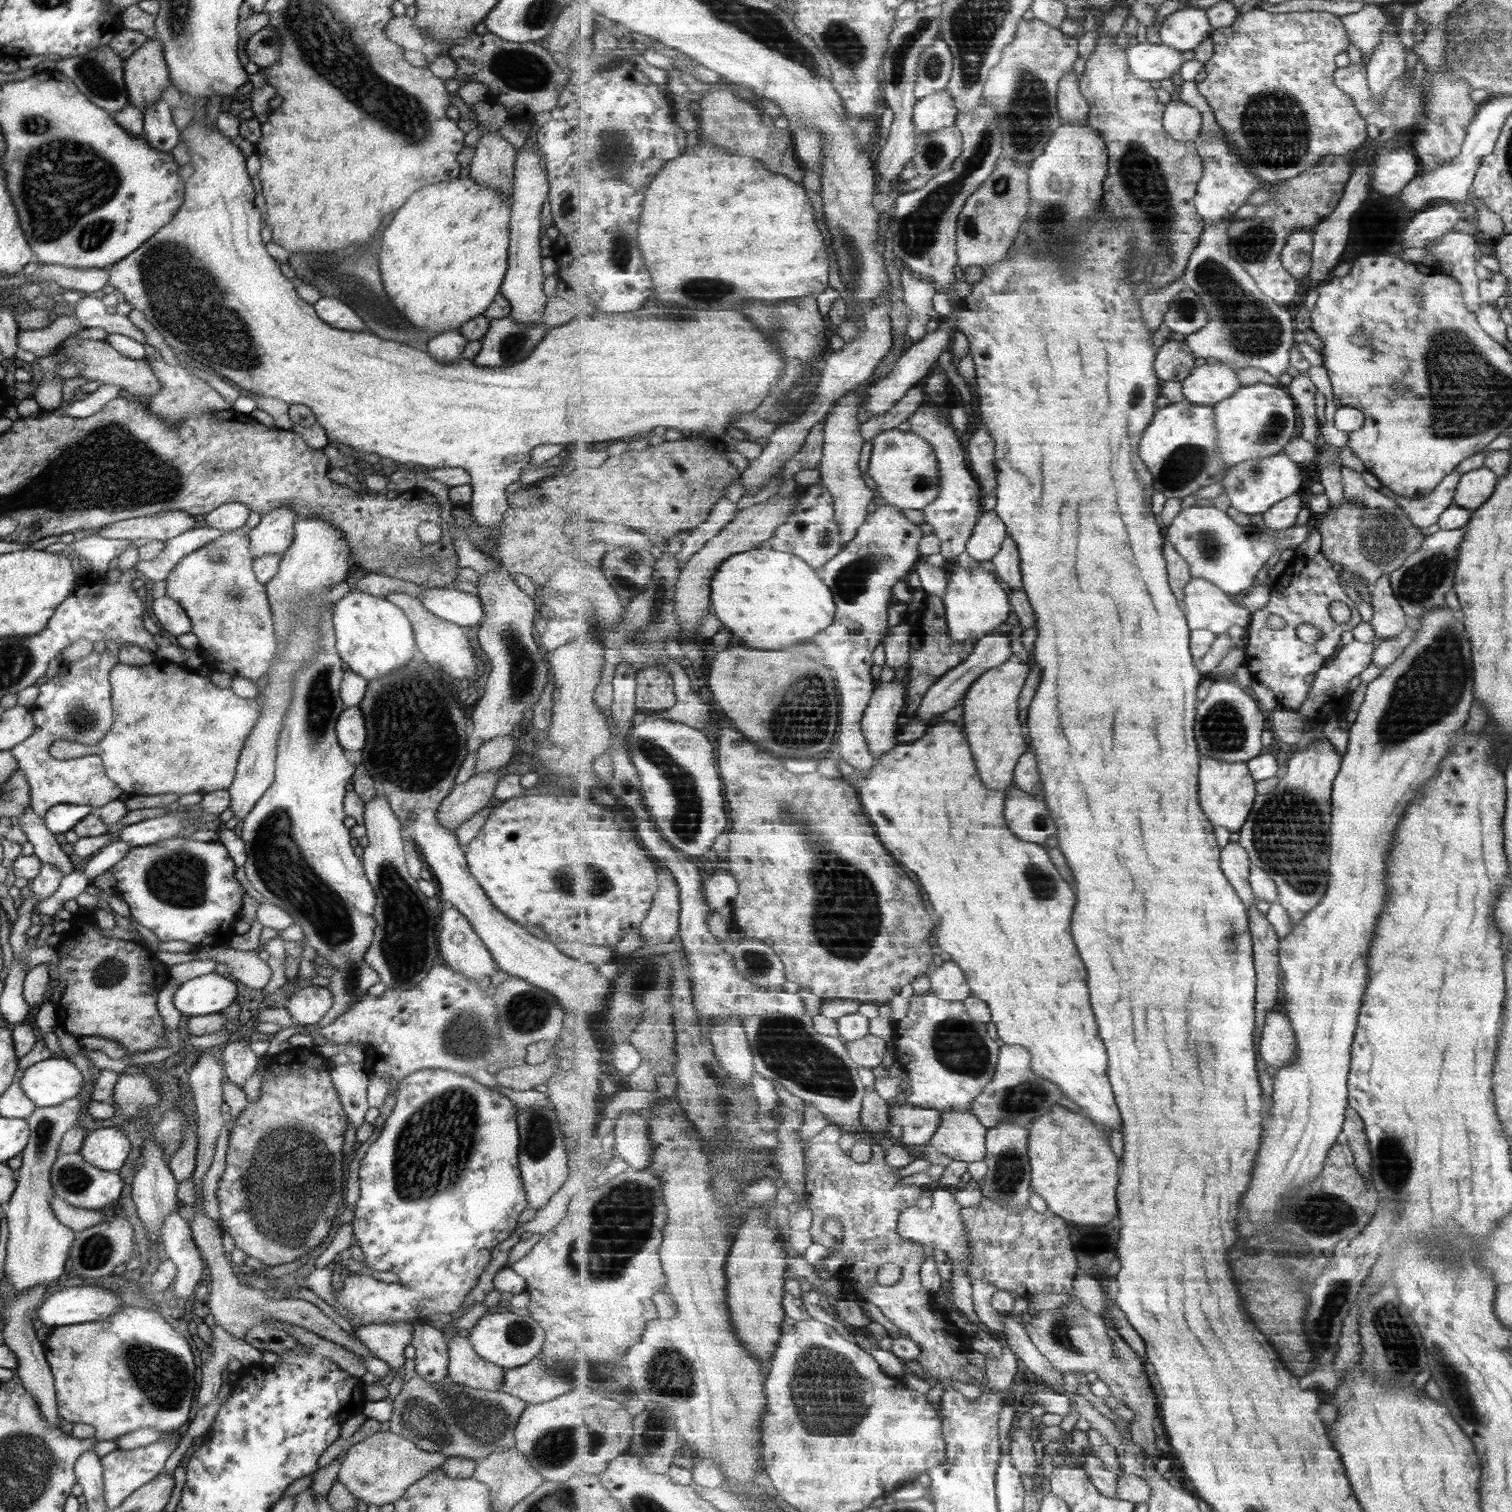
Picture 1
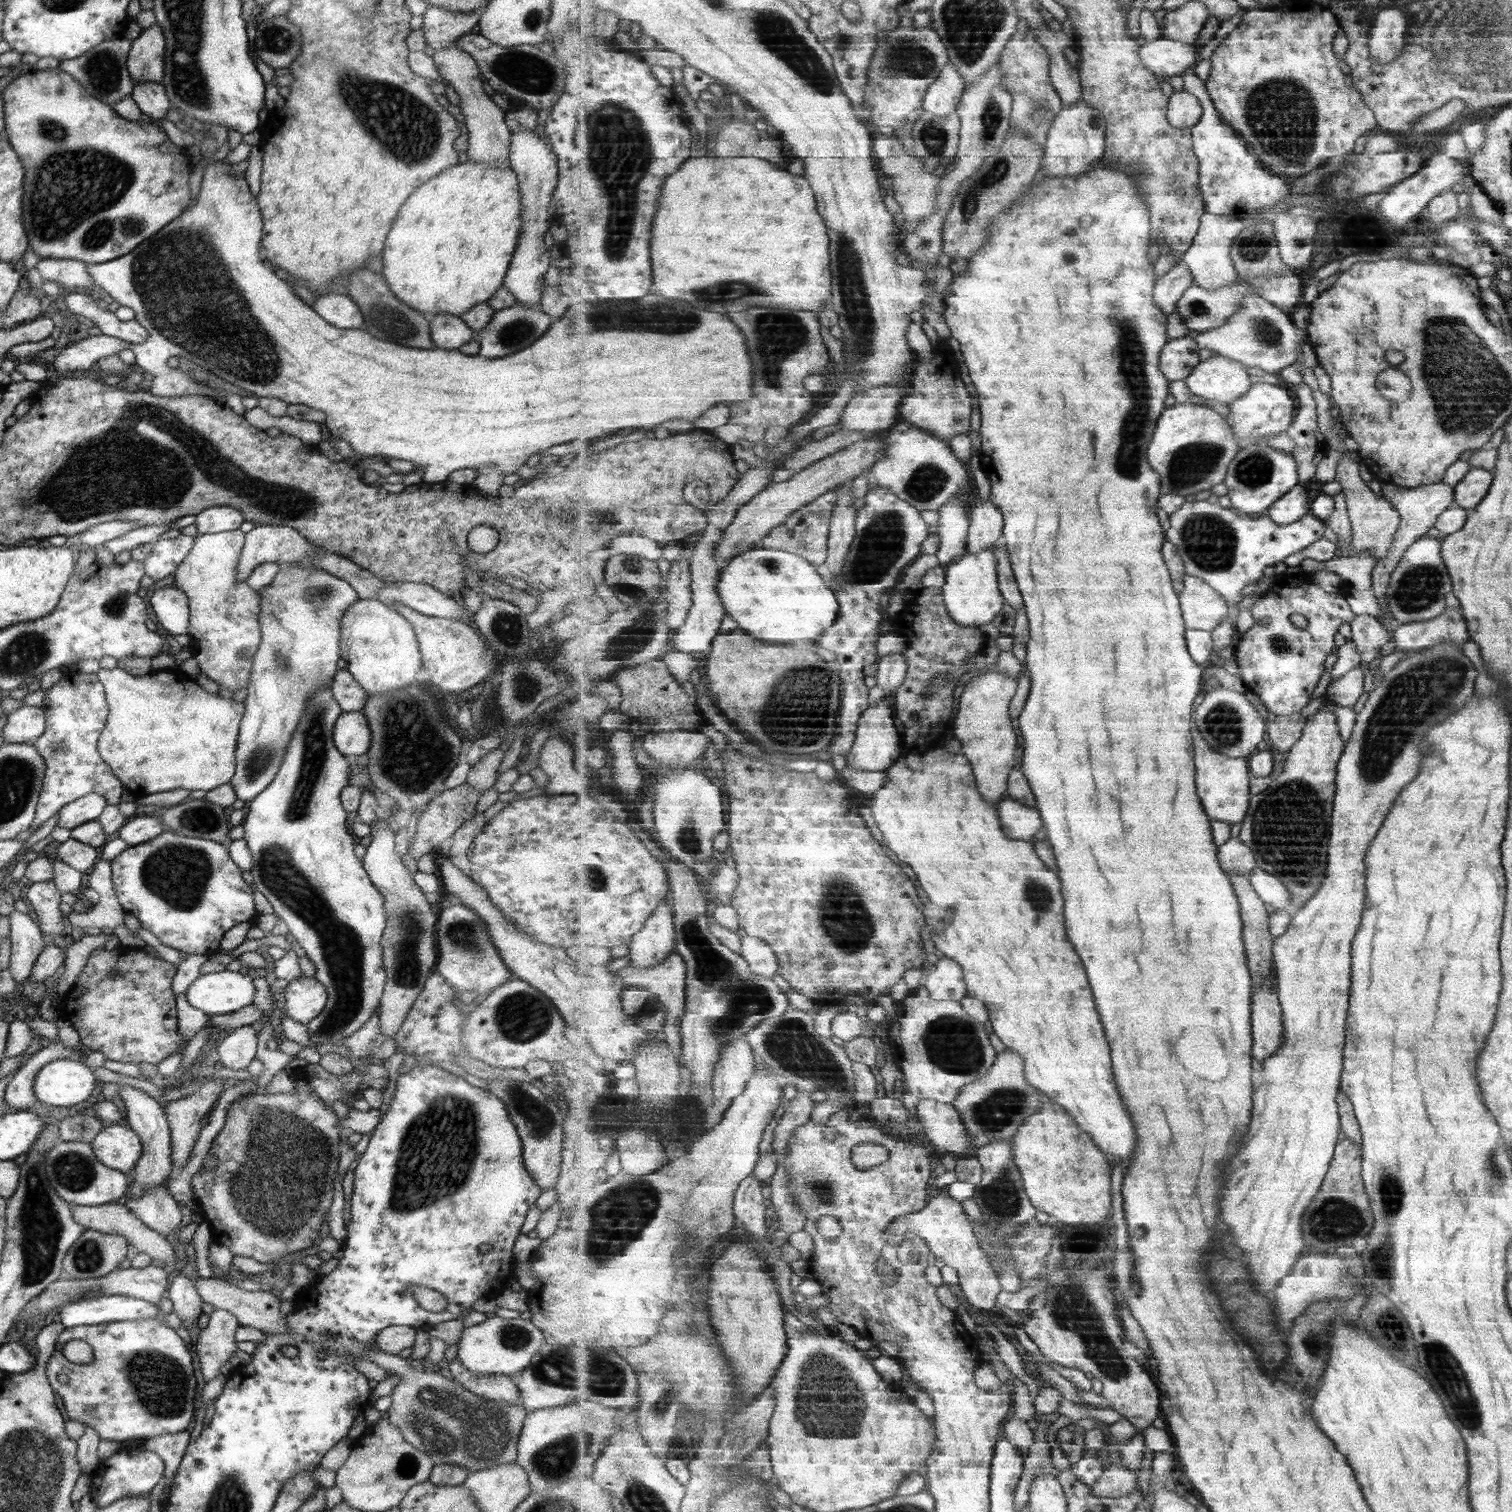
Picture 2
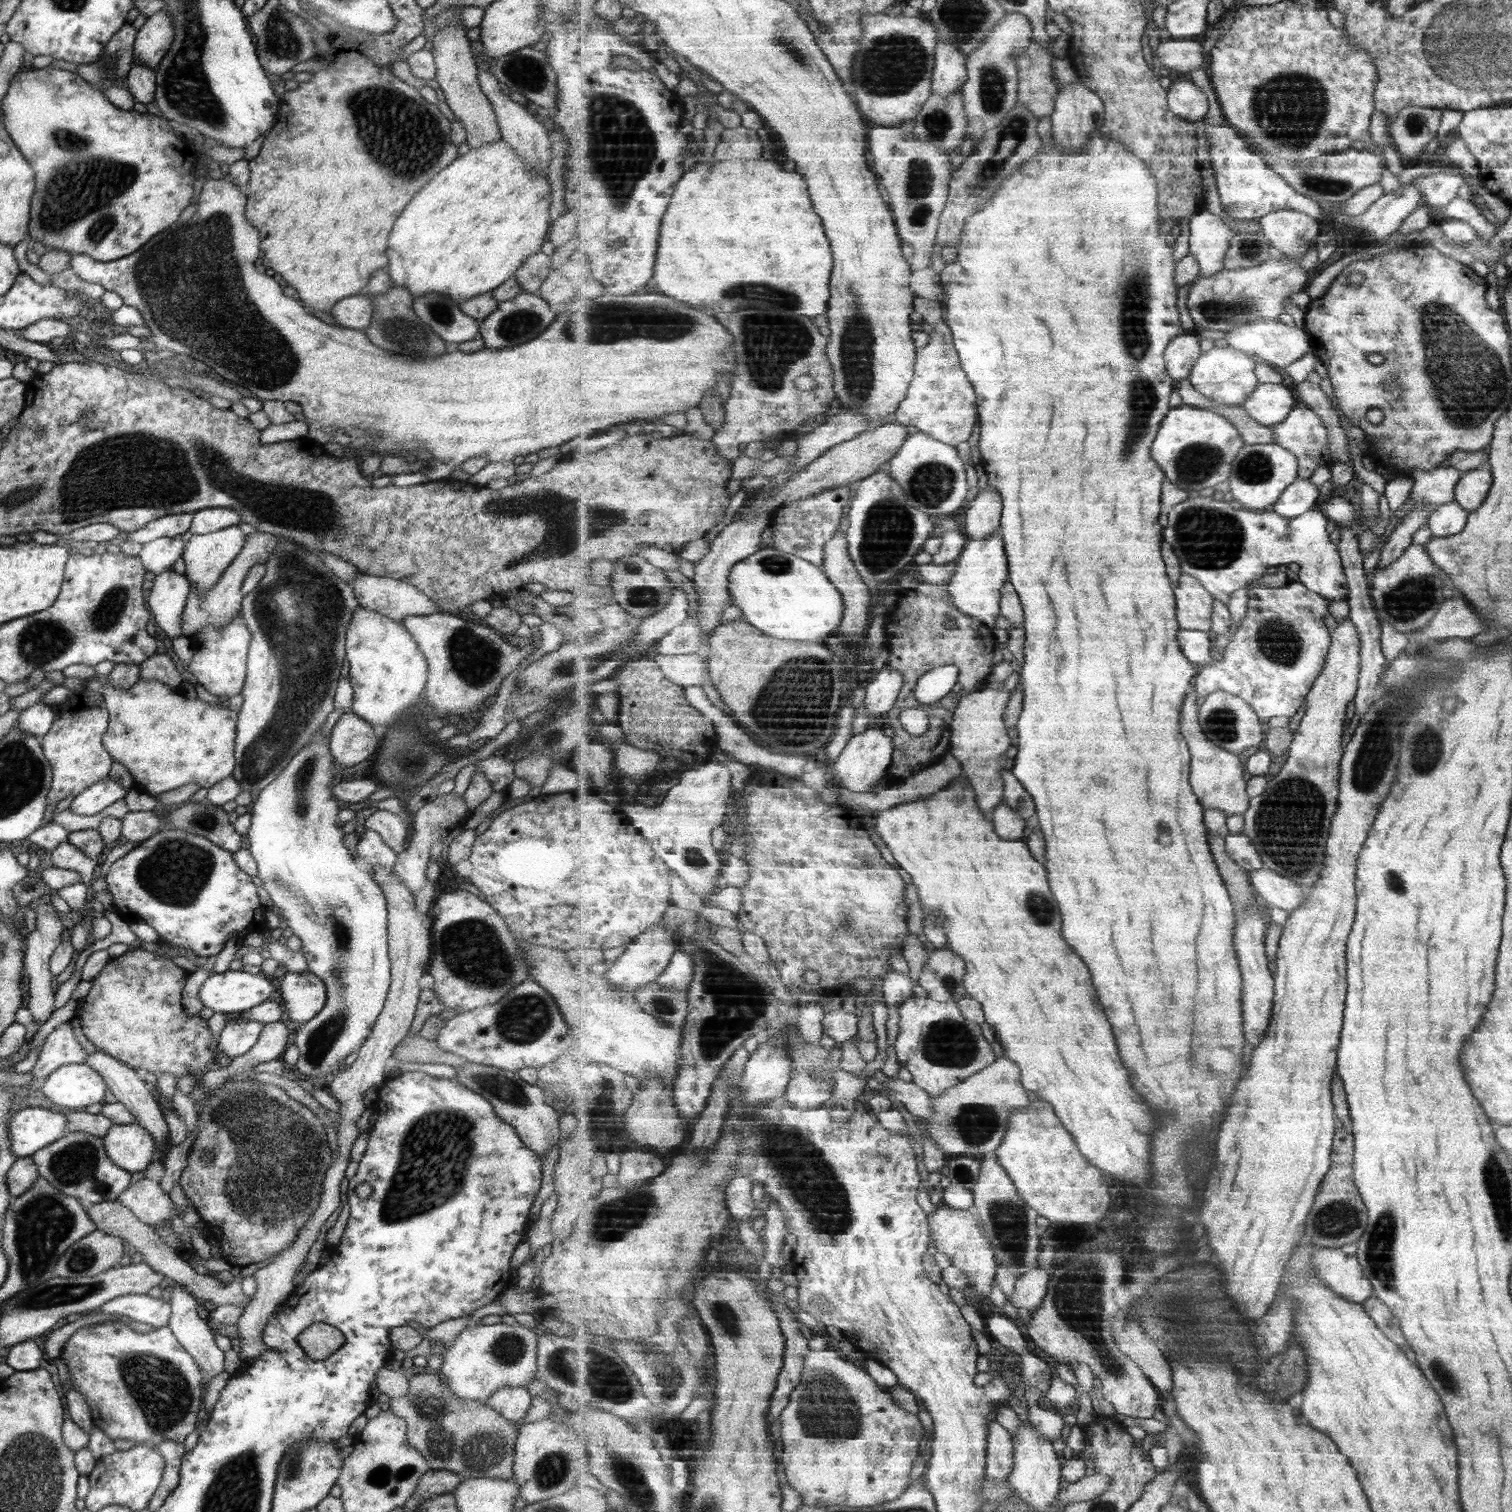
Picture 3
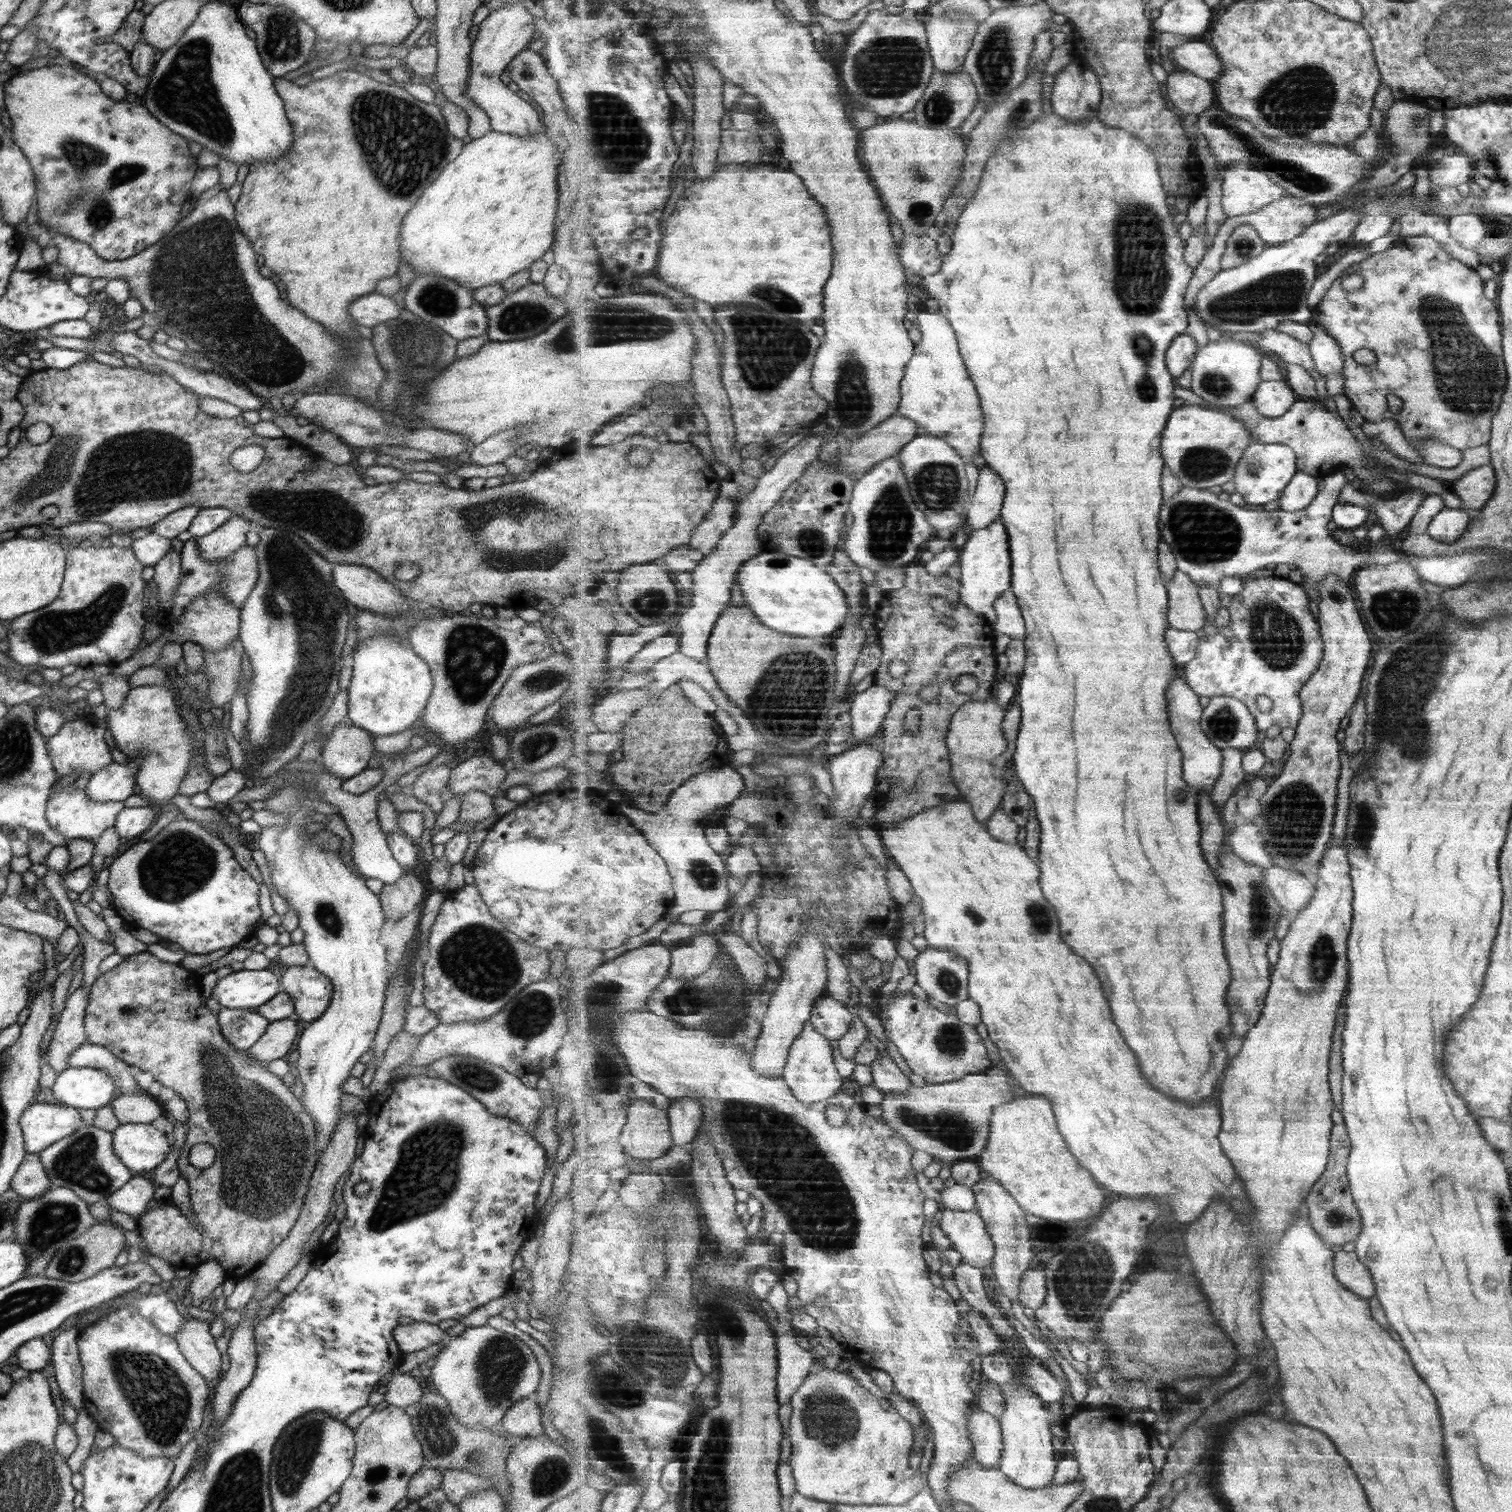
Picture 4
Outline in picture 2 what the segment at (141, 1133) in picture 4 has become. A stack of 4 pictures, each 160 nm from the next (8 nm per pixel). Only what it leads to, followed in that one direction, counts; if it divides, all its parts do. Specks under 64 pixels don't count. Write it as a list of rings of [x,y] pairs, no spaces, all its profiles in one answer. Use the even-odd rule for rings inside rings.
[[[105,1124],[90,1140],[93,1156],[103,1166],[121,1173],[131,1173],[141,1154],[139,1137],[129,1127]]]

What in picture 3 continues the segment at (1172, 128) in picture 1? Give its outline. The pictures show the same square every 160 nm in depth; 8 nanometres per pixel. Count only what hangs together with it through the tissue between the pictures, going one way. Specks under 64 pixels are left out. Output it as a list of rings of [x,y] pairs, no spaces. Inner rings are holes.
[[[1191,80],[1171,83],[1168,88],[1168,104],[1173,112],[1192,123],[1205,120],[1210,111],[1208,96]]]

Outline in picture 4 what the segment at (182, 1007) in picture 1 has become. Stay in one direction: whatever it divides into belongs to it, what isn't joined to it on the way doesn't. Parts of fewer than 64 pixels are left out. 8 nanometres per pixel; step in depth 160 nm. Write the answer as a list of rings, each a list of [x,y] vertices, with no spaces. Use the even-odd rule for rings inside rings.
[[[239,970],[218,978],[210,996],[222,1008],[254,1010],[280,990],[279,979],[269,970]]]

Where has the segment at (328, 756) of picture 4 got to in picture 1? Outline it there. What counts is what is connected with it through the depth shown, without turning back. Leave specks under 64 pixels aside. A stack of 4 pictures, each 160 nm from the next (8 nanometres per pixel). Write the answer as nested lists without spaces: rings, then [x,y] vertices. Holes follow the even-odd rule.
[[[358,706],[345,707],[339,713],[334,729],[343,750],[361,750],[365,744],[365,726]]]

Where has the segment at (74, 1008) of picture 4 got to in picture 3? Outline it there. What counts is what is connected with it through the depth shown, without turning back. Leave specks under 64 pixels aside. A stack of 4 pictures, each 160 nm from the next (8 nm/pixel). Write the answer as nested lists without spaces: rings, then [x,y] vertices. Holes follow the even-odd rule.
[[[70,1022],[60,1024],[41,1045],[37,1060],[30,1070],[32,1078],[26,1087],[31,1090],[41,1089],[47,1075],[55,1068],[84,1063],[86,1056],[87,1053],[75,1041]]]

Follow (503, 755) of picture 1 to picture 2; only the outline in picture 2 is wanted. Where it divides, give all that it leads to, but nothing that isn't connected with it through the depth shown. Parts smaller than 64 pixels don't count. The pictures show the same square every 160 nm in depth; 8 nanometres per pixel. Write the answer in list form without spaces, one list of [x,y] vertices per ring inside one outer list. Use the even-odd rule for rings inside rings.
[[[498,748],[483,753],[483,756],[480,756],[479,760],[470,766],[466,774],[466,783],[480,790],[482,794],[496,781],[501,758],[503,758],[503,751]]]

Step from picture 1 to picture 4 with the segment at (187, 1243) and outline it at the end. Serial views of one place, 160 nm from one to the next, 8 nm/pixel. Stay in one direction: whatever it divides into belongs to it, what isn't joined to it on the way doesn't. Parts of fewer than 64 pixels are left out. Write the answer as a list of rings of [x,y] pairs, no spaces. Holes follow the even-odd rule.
[[[132,1177],[102,1202],[110,1209],[123,1212],[136,1220],[148,1211],[147,1204],[151,1202],[154,1190],[155,1185],[152,1181],[141,1177]],[[191,1316],[183,1317],[179,1330],[174,1334],[174,1339],[178,1344],[179,1352],[184,1359],[191,1365],[195,1372],[199,1373],[205,1381],[219,1379],[221,1354],[216,1349],[214,1337],[209,1333],[209,1324],[207,1321],[198,1321]]]

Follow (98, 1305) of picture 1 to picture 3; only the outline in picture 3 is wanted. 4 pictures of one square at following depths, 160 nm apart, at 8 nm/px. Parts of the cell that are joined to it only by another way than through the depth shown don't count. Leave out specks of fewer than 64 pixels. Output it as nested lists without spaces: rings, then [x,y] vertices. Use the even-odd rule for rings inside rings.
[[[123,1295],[85,1313],[123,1316],[133,1326],[151,1329],[153,1326],[162,1327],[168,1324],[170,1304],[146,1295]]]

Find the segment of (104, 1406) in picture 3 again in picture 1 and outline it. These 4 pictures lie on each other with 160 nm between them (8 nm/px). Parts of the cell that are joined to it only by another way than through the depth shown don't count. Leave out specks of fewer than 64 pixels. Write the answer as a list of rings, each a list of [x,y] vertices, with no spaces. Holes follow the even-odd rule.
[[[119,1307],[103,1320],[52,1327],[45,1340],[41,1343],[53,1378],[58,1415],[65,1422],[92,1426],[93,1430],[95,1430],[93,1438],[98,1442],[114,1441],[119,1436],[125,1436],[125,1434],[139,1430],[141,1427],[151,1427],[153,1430],[157,1430],[157,1432],[175,1432],[179,1426],[189,1420],[189,1409],[193,1399],[193,1391],[195,1391],[196,1387],[194,1382],[195,1366],[193,1365],[193,1354],[189,1349],[187,1340],[171,1327],[168,1319],[162,1312],[145,1310],[144,1308]]]

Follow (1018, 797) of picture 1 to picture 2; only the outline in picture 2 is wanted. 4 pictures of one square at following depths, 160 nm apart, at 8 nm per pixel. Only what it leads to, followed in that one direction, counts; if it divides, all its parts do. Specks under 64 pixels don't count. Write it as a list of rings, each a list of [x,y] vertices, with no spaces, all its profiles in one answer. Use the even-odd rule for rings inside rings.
[[[1013,798],[1003,800],[999,804],[999,818],[1003,820],[1003,828],[1007,828],[1007,836],[1015,836],[1015,840],[1026,840],[1035,843],[1035,834],[1044,827],[1040,810],[1020,803]]]

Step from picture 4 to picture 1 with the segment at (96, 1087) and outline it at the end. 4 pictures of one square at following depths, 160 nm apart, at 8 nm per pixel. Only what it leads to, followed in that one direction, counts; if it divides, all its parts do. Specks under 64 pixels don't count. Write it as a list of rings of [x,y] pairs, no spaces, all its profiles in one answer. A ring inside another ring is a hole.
[[[64,1056],[34,1063],[18,1073],[20,1091],[37,1108],[57,1106],[80,1091],[82,1076]]]

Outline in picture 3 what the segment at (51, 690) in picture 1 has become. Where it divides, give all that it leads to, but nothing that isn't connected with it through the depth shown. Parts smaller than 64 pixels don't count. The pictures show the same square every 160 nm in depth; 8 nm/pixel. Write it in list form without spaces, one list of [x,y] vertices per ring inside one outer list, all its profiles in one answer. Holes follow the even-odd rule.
[[[84,688],[72,690],[71,694],[65,698],[65,701],[52,706],[52,712],[54,713],[54,721],[51,723],[49,730],[38,738],[42,753],[48,760],[52,770],[52,781],[46,794],[46,804],[58,802],[63,798],[67,798],[67,796],[73,798],[92,784],[105,780],[108,778],[107,772],[109,772],[109,766],[112,762],[112,758],[105,752],[101,742],[102,734],[108,725],[108,712],[100,694],[91,694],[86,692]]]

